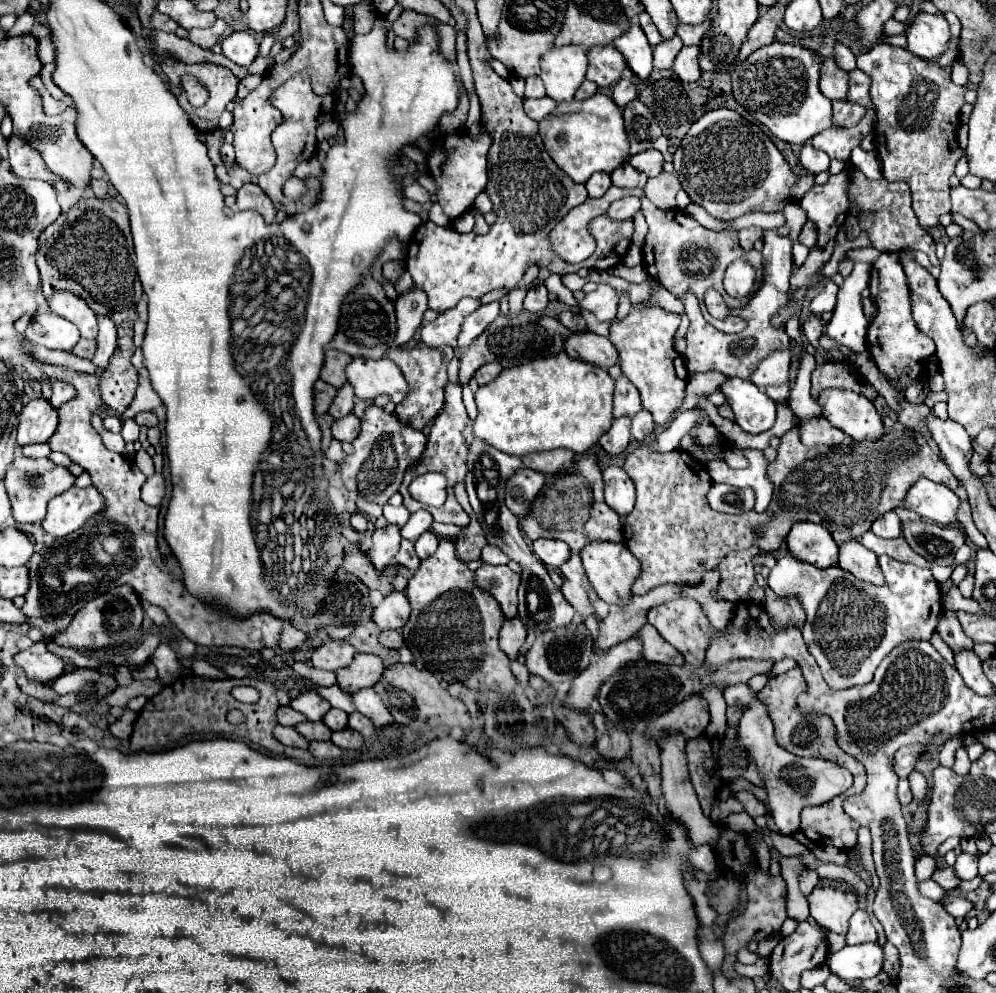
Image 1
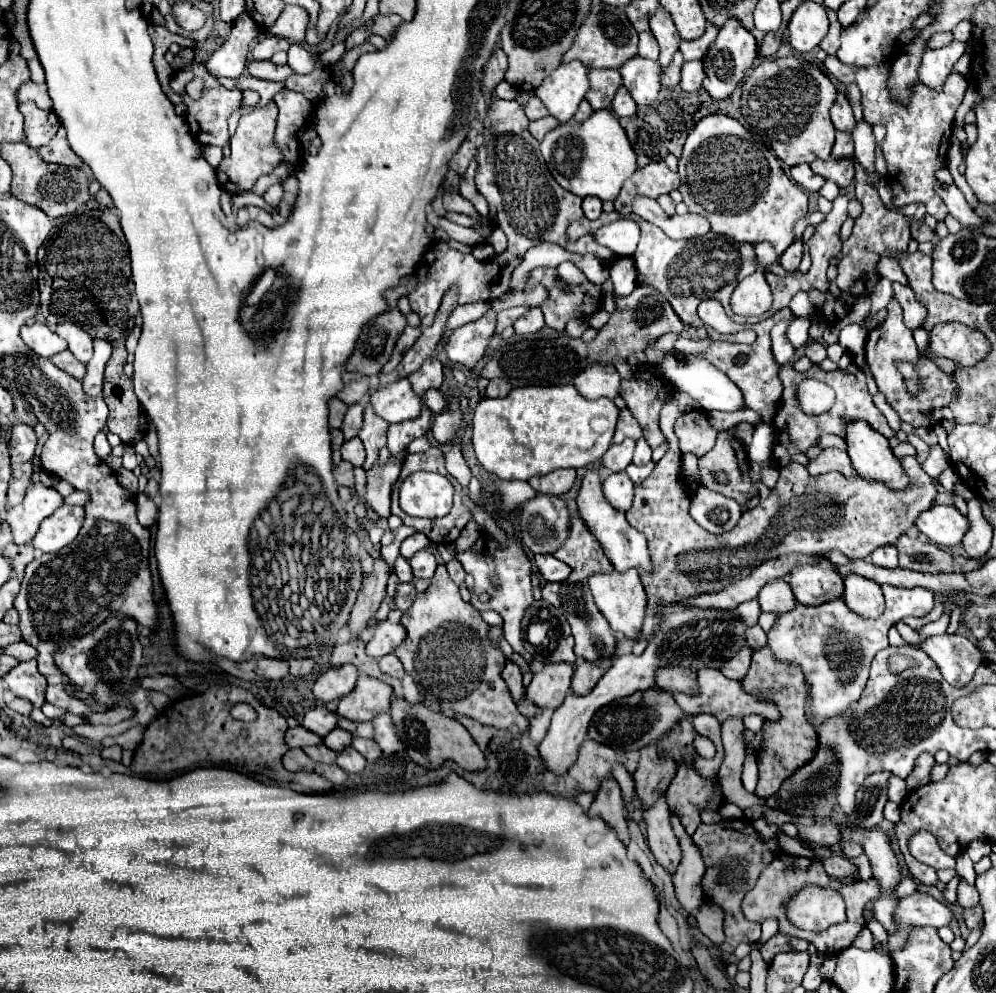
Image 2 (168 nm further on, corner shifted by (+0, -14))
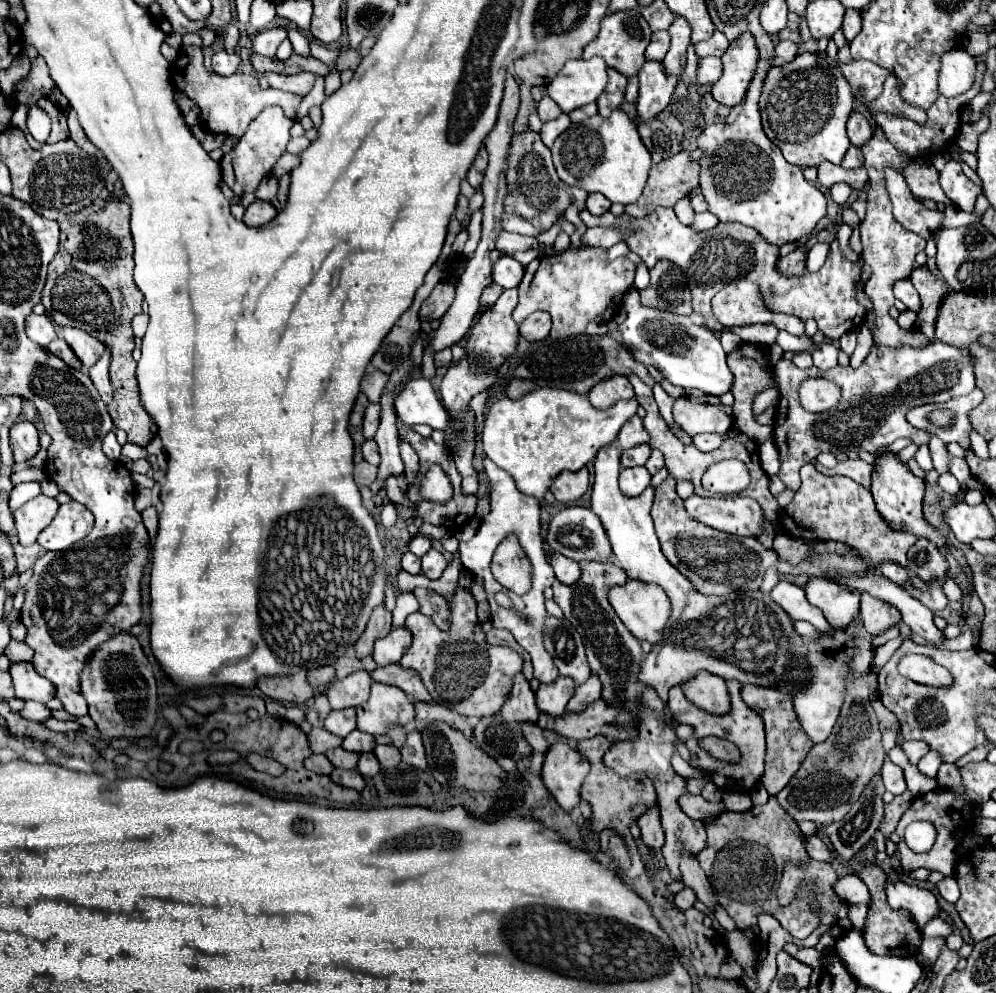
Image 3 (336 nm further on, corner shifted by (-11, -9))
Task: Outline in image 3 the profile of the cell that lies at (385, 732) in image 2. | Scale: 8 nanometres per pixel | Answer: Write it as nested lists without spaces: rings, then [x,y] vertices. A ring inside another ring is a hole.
[[[418,731],[408,733],[406,745],[402,747],[402,761],[414,769],[420,771],[428,771],[428,763],[426,763],[426,755],[424,755],[424,745],[422,745],[422,737]]]

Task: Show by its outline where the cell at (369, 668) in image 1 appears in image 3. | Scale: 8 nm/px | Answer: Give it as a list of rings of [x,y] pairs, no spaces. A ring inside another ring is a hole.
[[[372,683],[370,699],[356,713],[358,729],[378,737],[386,735],[392,725],[408,725],[414,721],[414,703],[398,687]]]

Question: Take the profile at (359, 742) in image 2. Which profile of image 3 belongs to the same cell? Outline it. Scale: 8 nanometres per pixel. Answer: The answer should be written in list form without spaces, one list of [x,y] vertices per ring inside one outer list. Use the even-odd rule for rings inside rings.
[[[376,745],[374,755],[378,757],[382,769],[394,769],[400,763],[400,751],[390,745]]]

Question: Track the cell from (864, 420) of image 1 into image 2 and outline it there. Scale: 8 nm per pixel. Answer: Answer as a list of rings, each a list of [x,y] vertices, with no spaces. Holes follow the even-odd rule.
[[[865,420],[845,422],[845,442],[847,454],[859,476],[881,480],[891,488],[905,488],[909,484],[887,438],[877,434]]]

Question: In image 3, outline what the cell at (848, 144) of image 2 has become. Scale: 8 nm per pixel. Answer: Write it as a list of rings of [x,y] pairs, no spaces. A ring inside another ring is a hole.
[[[850,147],[844,161],[842,161],[842,167],[844,169],[858,169],[864,165],[864,157],[862,157],[862,151],[856,149],[856,147]]]

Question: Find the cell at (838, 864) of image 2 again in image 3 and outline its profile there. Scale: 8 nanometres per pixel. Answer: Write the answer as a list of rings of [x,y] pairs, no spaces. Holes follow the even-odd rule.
[[[818,837],[806,839],[806,851],[816,861],[830,861],[830,857],[832,857],[832,851]]]

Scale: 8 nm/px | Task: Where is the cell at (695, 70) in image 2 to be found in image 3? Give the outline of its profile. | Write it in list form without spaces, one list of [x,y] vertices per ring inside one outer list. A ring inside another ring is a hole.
[[[706,57],[700,59],[700,67],[698,67],[698,83],[700,85],[712,85],[720,79],[722,75],[722,61],[718,57]]]

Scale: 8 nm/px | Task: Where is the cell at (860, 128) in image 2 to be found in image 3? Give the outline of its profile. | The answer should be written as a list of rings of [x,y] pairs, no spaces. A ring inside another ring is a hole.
[[[894,169],[886,171],[886,187],[894,205],[894,217],[904,229],[918,233],[924,239],[936,235],[944,219],[942,211],[926,209],[922,203],[916,203],[914,195],[908,193],[908,185],[902,173]]]

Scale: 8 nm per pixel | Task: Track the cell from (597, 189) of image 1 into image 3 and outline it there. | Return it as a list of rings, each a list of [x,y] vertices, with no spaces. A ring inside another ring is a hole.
[[[590,193],[586,199],[586,211],[590,211],[592,215],[602,215],[610,209],[610,201],[600,195],[600,193]]]

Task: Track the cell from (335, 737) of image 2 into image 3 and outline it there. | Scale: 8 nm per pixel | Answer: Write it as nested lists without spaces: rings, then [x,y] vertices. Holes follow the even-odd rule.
[[[352,731],[344,741],[342,741],[342,749],[352,751],[352,753],[372,753],[376,747],[376,739],[368,733],[362,731]]]

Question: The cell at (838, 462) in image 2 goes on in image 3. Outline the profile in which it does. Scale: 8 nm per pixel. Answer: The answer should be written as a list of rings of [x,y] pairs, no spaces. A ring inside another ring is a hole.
[[[846,459],[846,461],[840,461],[834,469],[826,469],[824,465],[816,463],[816,469],[824,475],[844,475],[844,477],[850,477],[854,479],[856,483],[860,483],[862,487],[870,487],[872,483],[872,471],[874,467],[864,463],[862,459]]]

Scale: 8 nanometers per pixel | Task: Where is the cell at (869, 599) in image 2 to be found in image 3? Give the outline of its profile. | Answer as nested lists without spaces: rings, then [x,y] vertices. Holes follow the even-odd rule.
[[[862,593],[862,601],[860,601],[860,619],[864,623],[864,629],[872,635],[880,635],[886,629],[892,629],[900,623],[900,613],[896,607],[868,595]]]

